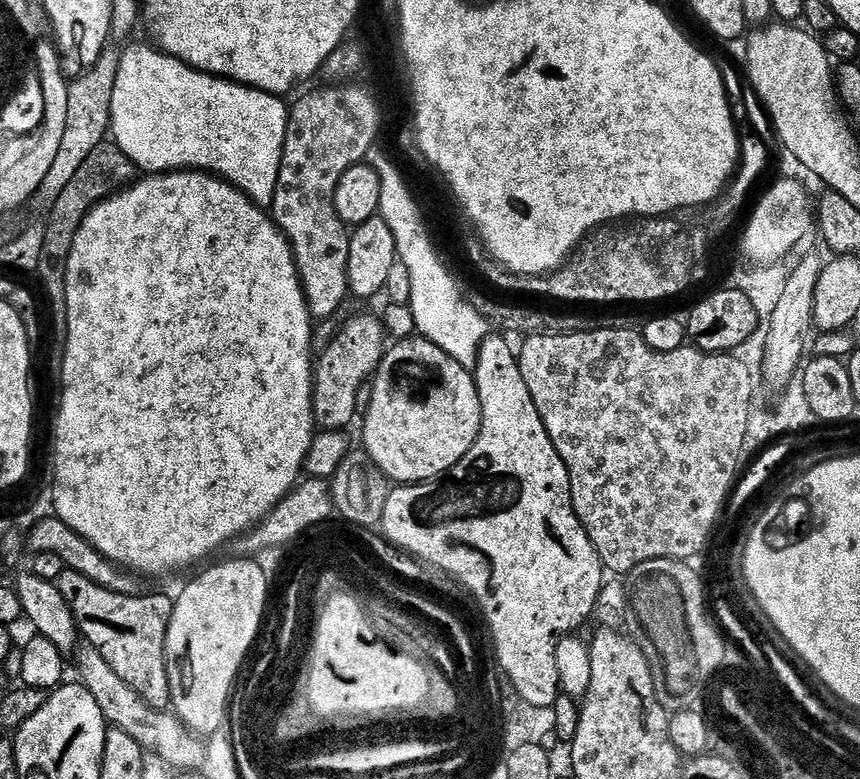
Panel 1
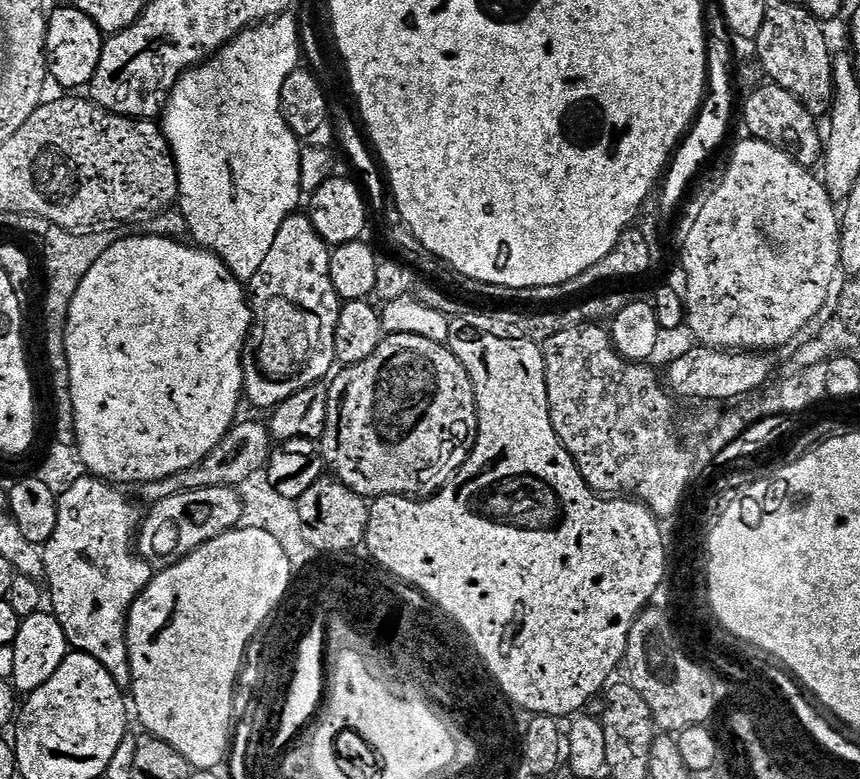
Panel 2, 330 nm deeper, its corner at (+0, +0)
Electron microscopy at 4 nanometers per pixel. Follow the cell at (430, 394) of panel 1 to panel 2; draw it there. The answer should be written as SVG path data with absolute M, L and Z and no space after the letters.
M388 334L381 339L380 345L365 361L358 362L352 367L345 367L341 372L341 376L333 384L330 384L333 393L343 392L340 396L342 400L340 418L336 420L334 416L329 417L322 437L322 445L324 444L324 450L322 446L322 457L330 472L332 470L331 475L341 484L365 498L375 498L377 496L416 498L421 494L432 494L443 488L444 483L452 479L453 474L466 462L468 450L476 430L476 395L472 389L470 378L466 374L462 362L458 362L456 355L444 344L434 342L430 338L422 338L414 334Z

